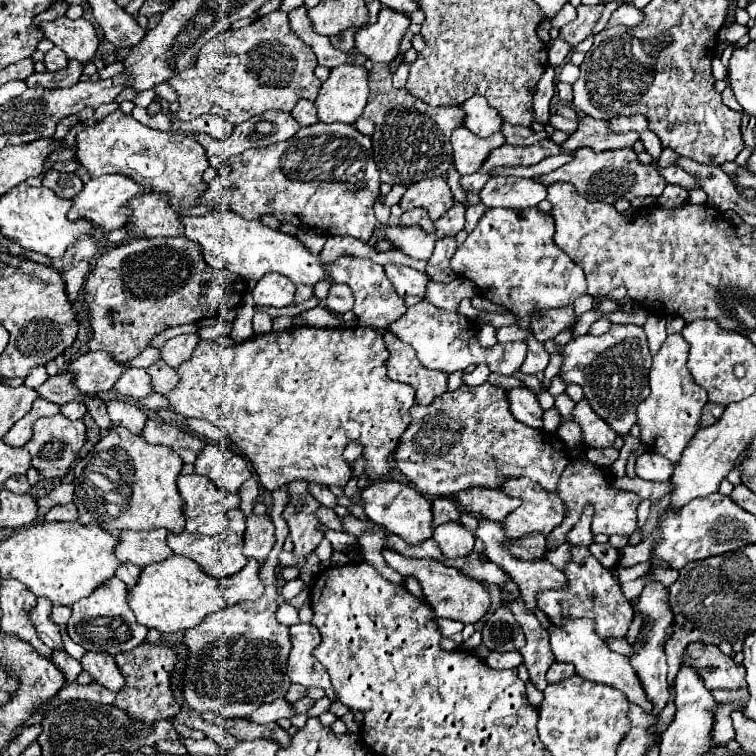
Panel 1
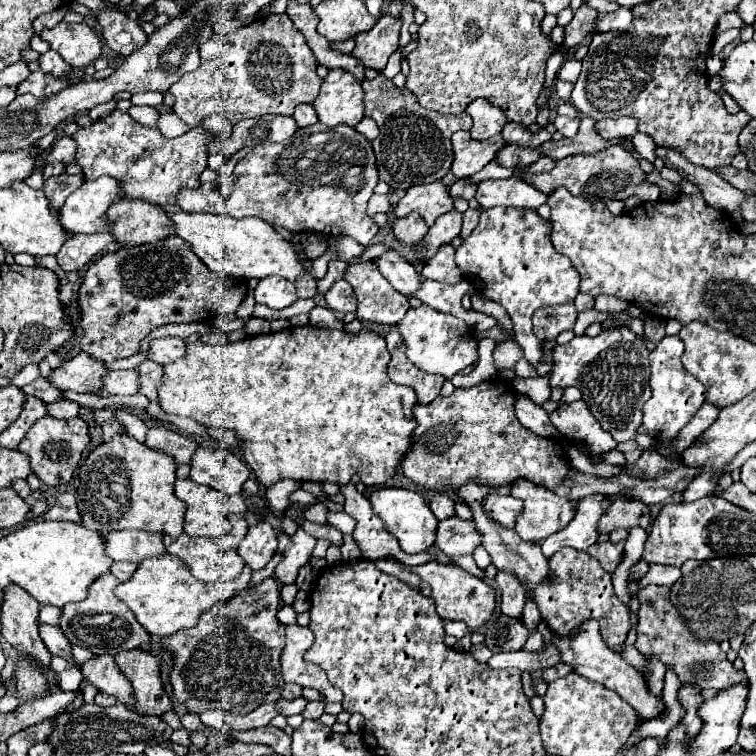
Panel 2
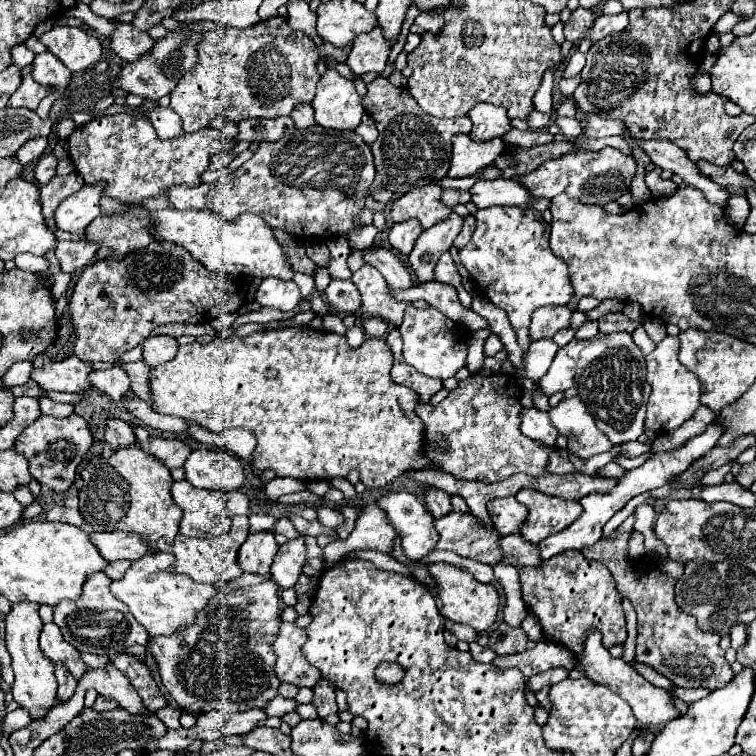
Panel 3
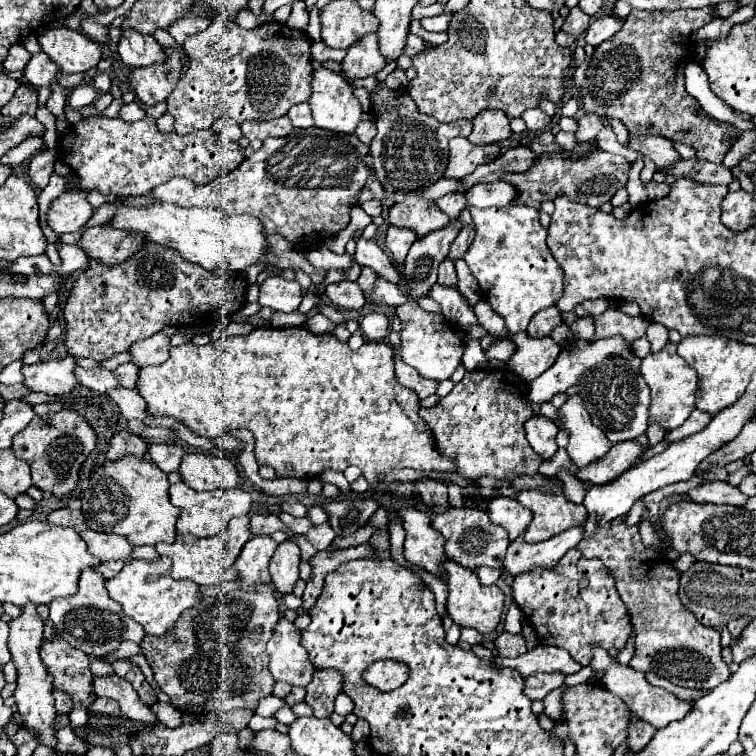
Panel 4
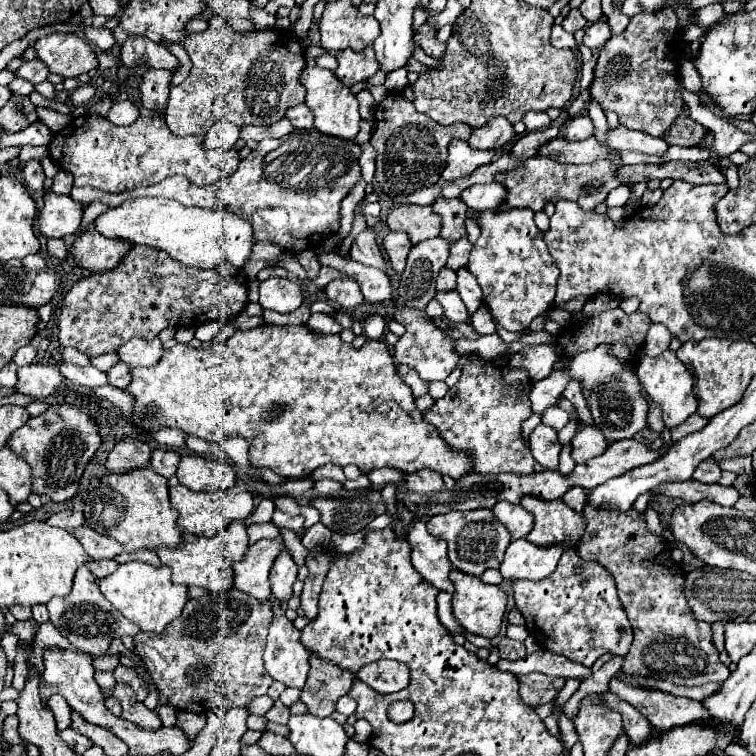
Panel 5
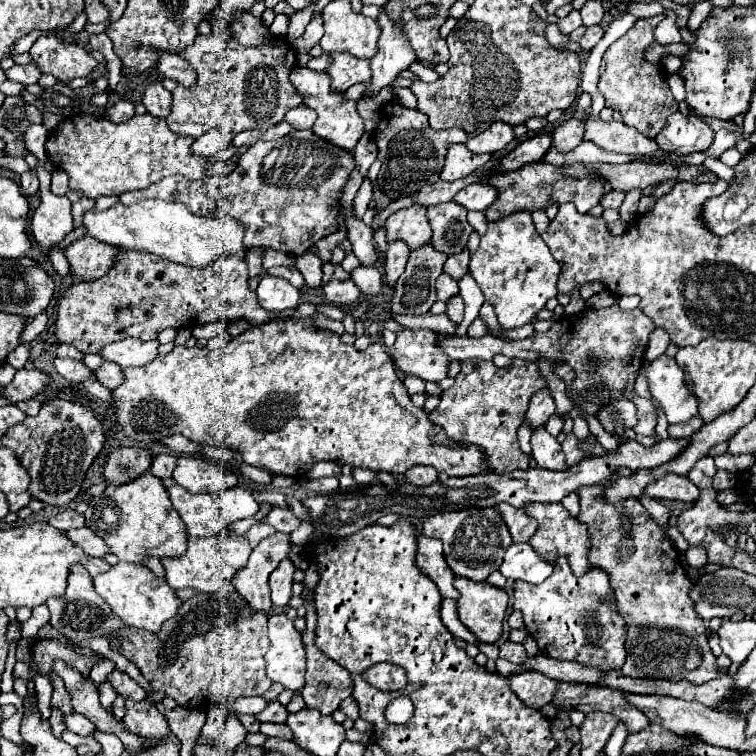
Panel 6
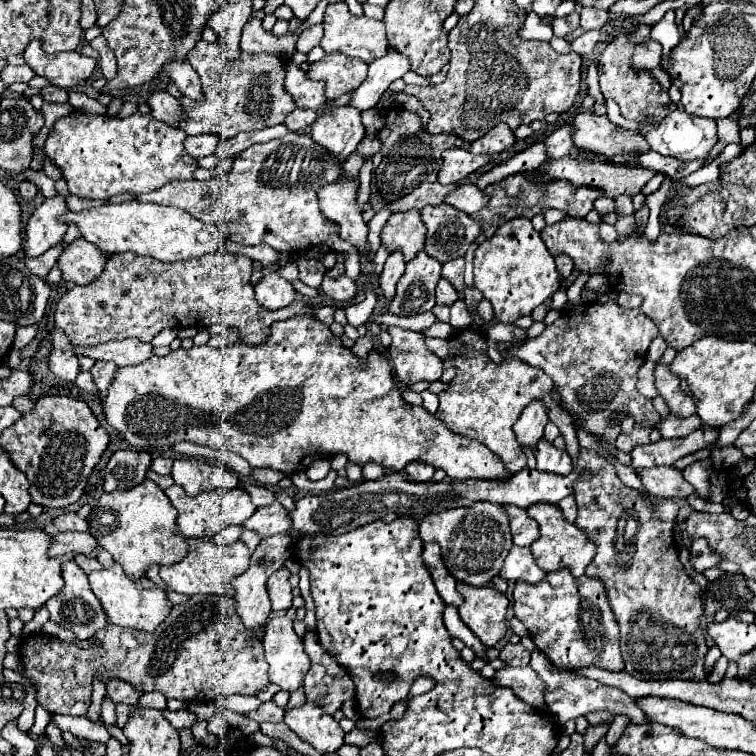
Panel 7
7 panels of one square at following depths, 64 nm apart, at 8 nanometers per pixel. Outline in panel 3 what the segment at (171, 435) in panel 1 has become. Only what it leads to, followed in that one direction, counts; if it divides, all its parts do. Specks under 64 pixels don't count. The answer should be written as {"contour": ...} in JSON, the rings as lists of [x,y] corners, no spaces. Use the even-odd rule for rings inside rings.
{"contour":[[[150,436],[150,444],[148,444],[148,452],[160,460],[164,460],[164,464],[168,468],[178,468],[184,466],[188,454],[192,452],[192,448],[182,440],[182,438],[164,438],[164,436]]]}

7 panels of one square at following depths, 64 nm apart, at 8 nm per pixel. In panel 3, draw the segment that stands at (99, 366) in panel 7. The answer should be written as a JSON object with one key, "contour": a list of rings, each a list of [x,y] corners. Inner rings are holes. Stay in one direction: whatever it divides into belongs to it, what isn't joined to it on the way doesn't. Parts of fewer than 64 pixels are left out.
{"contour":[[[138,360],[138,362],[124,364],[122,368],[128,372],[128,376],[132,376],[132,392],[152,406],[152,394],[150,394],[152,366],[148,366],[144,360]]]}

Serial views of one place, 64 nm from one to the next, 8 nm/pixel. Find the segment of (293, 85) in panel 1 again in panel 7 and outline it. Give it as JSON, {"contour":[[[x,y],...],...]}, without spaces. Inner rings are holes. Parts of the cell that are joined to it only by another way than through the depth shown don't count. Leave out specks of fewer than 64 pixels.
{"contour":[[[200,40],[186,58],[202,80],[202,100],[180,98],[180,122],[178,128],[188,136],[214,132],[222,140],[236,136],[238,132],[262,130],[284,122],[286,114],[296,108],[292,96],[284,88],[286,60],[276,54],[248,54],[240,52],[236,60],[224,60],[218,42]]]}

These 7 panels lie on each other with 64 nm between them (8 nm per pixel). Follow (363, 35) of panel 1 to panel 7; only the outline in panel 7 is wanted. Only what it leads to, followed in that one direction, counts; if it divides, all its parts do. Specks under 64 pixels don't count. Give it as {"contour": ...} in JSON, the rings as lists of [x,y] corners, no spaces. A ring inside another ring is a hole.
{"contour":[[[326,54],[322,60],[312,64],[308,76],[312,80],[324,80],[328,100],[336,100],[366,80],[368,64],[362,60],[352,60],[344,54]]]}

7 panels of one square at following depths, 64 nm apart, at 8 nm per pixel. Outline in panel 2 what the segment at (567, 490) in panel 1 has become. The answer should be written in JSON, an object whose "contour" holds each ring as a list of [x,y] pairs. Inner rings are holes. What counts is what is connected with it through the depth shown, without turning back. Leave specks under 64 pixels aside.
{"contour":[[[620,498],[608,504],[606,512],[602,514],[598,522],[598,532],[600,534],[610,534],[618,528],[634,528],[637,526],[646,529],[650,523],[651,514],[648,505],[642,504],[640,500],[634,498]]]}

